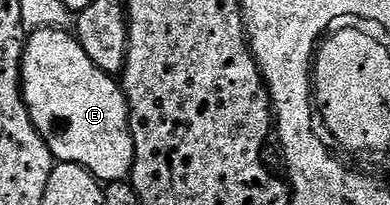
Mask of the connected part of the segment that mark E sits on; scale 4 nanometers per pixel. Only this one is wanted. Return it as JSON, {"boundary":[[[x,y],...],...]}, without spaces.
{"boundary":[[[42,28],[26,37],[21,87],[29,118],[58,163],[79,164],[104,185],[130,177],[135,151],[122,83],[95,65],[70,31]]]}

